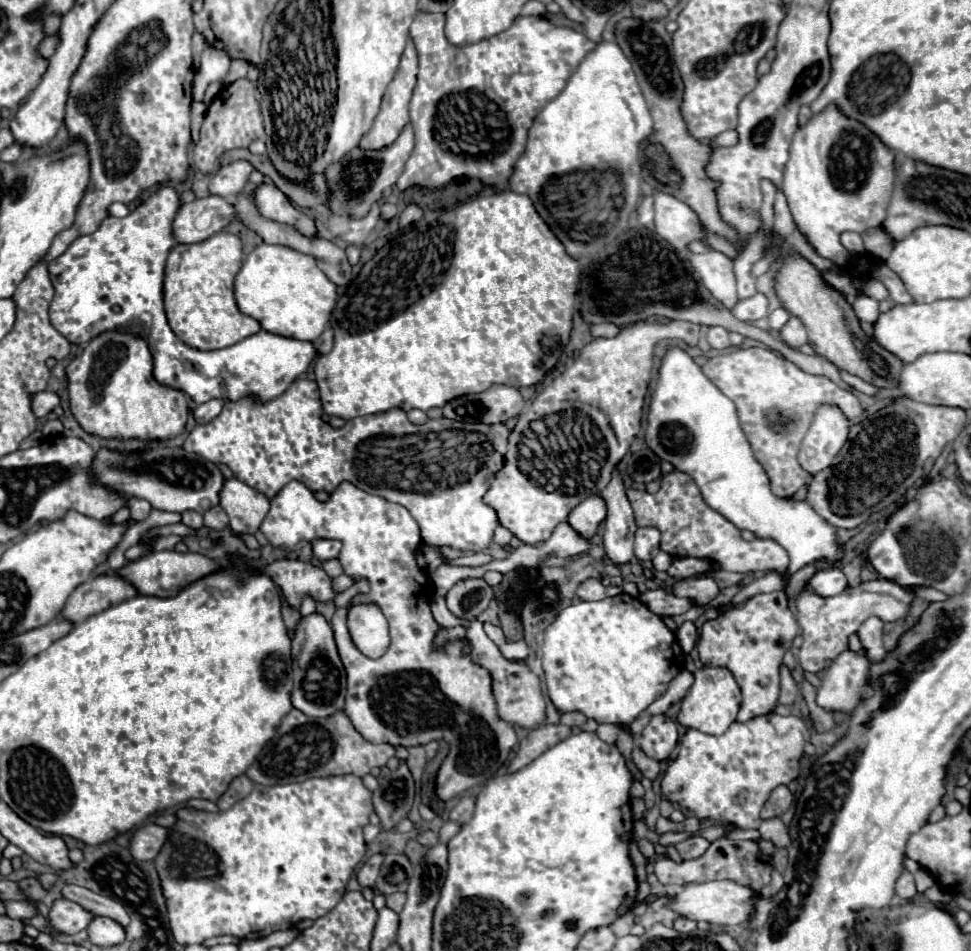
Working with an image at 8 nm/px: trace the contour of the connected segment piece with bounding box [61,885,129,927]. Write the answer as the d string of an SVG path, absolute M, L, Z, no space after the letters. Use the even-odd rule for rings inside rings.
M65 885L61 889L61 895L81 907L85 907L85 911L93 913L93 915L103 915L103 917L111 917L115 919L117 923L121 923L123 927L129 923L129 915L127 911L121 907L119 901L113 901L105 895L99 895L99 893L93 893L85 887L79 887L79 885Z

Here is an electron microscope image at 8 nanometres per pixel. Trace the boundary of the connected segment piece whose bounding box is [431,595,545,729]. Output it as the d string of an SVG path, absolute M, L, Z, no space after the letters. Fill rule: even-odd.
M439 595L433 597L431 601L431 609L433 609L433 615L435 619L445 625L445 627L465 627L467 629L467 637L473 645L473 659L483 665L491 677L493 677L493 695L495 695L495 701L497 701L497 709L499 709L499 717L511 725L519 725L519 727L535 727L539 723L545 721L545 699L543 699L543 693L541 693L541 681L539 677L521 661L521 663L509 663L501 651L495 647L495 643L485 635L483 631L483 625L481 623L475 623L475 619L457 619L445 605L445 598Z

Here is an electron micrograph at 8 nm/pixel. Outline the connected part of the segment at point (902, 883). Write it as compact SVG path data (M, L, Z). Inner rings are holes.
M903 871L903 873L901 873L901 877L897 879L895 893L897 893L901 899L905 899L905 901L909 901L909 899L913 899L913 897L917 895L915 881L913 881L913 875L911 875L909 871Z

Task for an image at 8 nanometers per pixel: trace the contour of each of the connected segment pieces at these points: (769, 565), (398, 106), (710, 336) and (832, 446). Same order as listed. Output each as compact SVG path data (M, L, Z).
M673 469L671 473L663 475L661 489L655 495L639 489L627 489L627 499L633 507L637 525L657 527L661 531L661 549L671 557L709 559L717 563L721 569L737 573L751 573L751 571L785 573L789 565L787 551L773 539L743 541L741 531L729 519L725 519L721 513L717 513L703 501L695 481L683 471Z
M409 39L407 41L407 47L403 51L403 57L401 57L401 63L399 63L399 69L393 77L393 81L389 83L385 95L383 95L383 103L381 103L381 109L373 121L373 127L369 129L369 133L365 133L361 137L361 147L363 149L381 149L381 147L387 147L391 145L399 133L403 131L403 127L409 123L409 101L411 101L411 93L413 93L413 87L415 87L415 77L417 77L417 71L419 71L419 59L417 59L417 51L415 51L415 45L413 41Z
M709 327L707 331L707 341L713 349L727 349L731 347L731 341L729 341L729 331L725 331L723 327Z
M821 405L815 411L813 423L803 437L799 449L799 465L815 475L833 463L839 449L845 445L849 433L849 419L837 405Z

